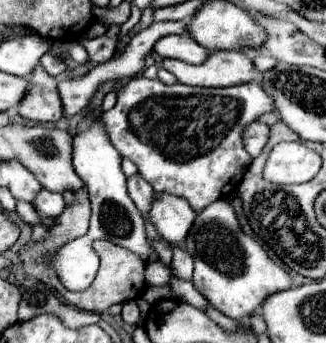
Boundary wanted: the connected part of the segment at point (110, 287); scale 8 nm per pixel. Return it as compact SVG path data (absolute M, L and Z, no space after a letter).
M97 240L93 242L93 248L97 252L97 256L101 258L101 266L99 266L99 272L97 272L97 278L93 280L93 284L83 290L83 292L69 292L61 286L61 282L45 282L47 286L55 288L65 302L69 302L71 306L75 308L81 308L81 310L89 310L89 312L105 312L109 306L113 304L121 304L121 302L129 302L129 300L137 300L143 296L145 292L145 262L135 256L133 252L121 248L121 246L115 246L111 242L105 242L105 240Z

